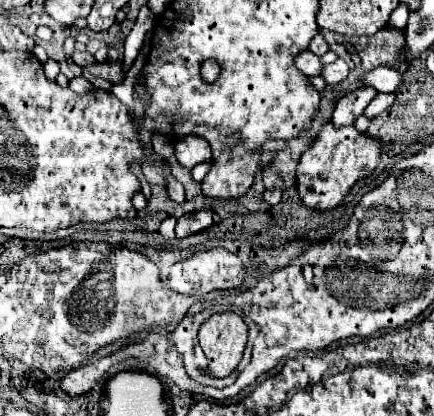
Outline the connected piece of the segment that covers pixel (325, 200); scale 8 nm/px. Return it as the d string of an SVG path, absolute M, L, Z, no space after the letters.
M327 123L297 165L297 193L311 211L331 211L343 203L351 187L373 173L381 157L381 141L359 133L355 127L335 129Z

